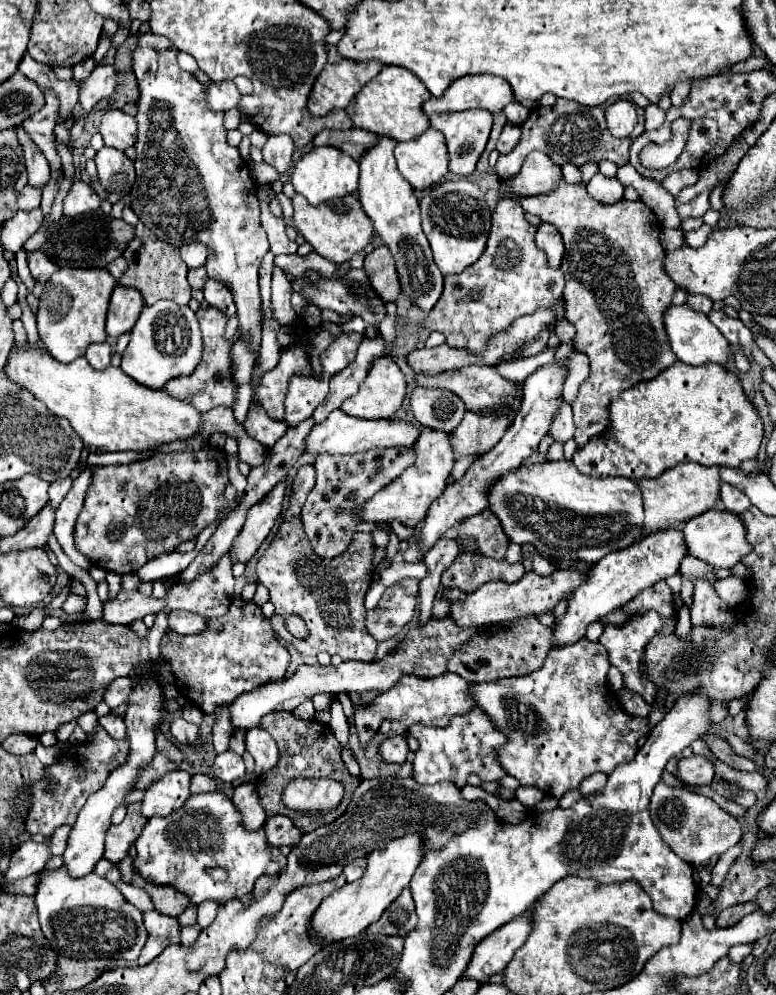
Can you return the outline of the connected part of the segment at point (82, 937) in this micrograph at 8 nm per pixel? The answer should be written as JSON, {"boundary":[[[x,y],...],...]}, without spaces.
{"boundary":[[[66,869],[50,871],[40,877],[36,907],[40,927],[50,947],[72,959],[124,959],[136,961],[140,949],[148,941],[148,931],[142,923],[142,913],[124,899],[120,889],[104,877],[90,873],[74,879]]]}

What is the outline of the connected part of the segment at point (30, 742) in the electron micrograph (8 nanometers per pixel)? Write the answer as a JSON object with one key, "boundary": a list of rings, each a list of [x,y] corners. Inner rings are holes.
{"boundary":[[[18,733],[18,735],[10,735],[8,739],[4,739],[2,747],[8,751],[8,753],[14,753],[14,755],[26,755],[30,751],[34,751],[38,745],[38,739],[32,737],[32,735],[24,735],[24,733]]]}

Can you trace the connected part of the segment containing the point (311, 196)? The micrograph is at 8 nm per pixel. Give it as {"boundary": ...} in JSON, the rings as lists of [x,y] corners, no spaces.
{"boundary":[[[314,147],[296,161],[290,181],[296,193],[302,193],[310,205],[318,205],[322,201],[358,193],[358,163],[350,155],[342,153],[340,149]]]}

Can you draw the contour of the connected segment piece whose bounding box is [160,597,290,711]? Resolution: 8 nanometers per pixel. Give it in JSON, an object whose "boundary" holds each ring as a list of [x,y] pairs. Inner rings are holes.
{"boundary":[[[234,597],[228,613],[224,617],[210,619],[202,633],[188,637],[168,633],[162,637],[160,651],[172,669],[180,695],[202,711],[230,703],[240,693],[252,691],[266,681],[284,679],[290,663],[290,653],[272,631],[270,619],[262,615],[254,601],[244,601],[242,597]]]}

